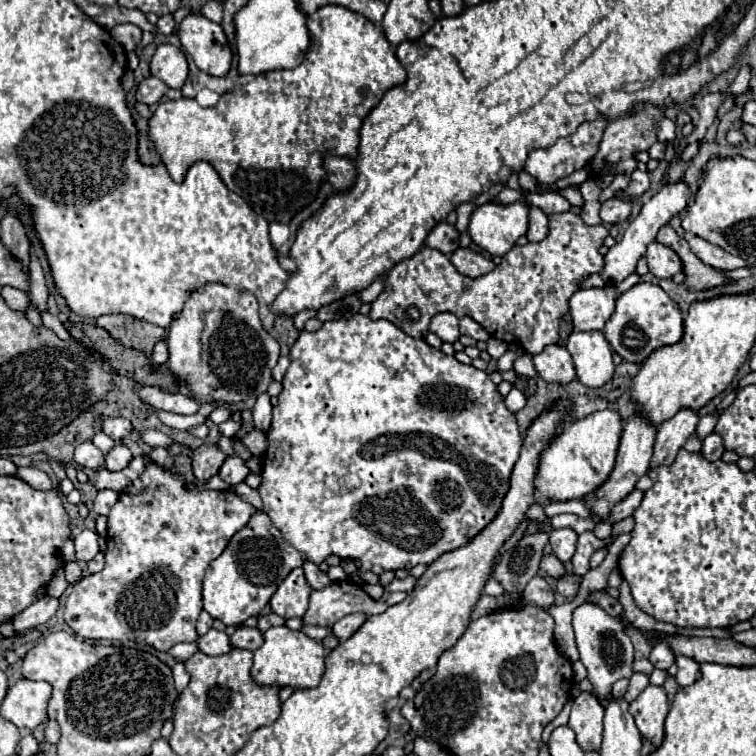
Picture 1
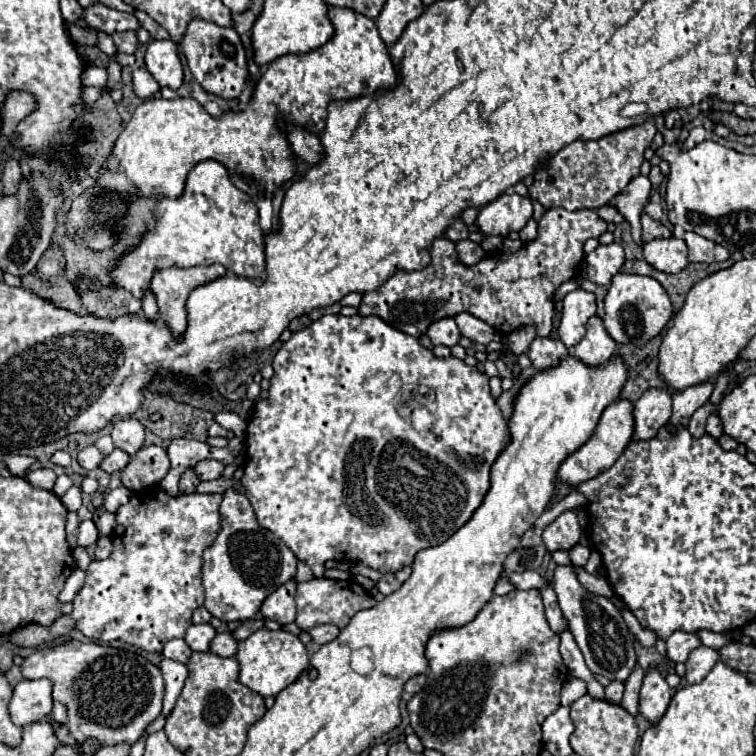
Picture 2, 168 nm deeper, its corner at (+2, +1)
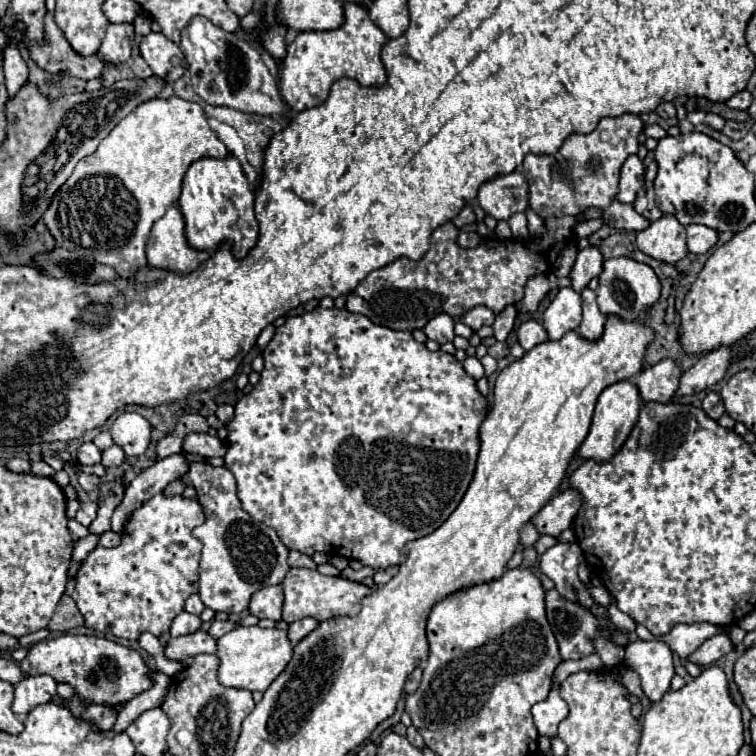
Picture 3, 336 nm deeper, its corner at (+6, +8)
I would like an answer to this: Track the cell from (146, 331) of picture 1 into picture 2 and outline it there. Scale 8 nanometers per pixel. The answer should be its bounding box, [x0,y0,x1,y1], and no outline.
[80,284,140,318]

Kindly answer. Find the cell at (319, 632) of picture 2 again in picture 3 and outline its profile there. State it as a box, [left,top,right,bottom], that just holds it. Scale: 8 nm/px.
[288,617,318,645]

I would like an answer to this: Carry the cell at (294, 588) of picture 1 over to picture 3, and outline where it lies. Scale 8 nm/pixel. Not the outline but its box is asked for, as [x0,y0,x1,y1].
[250,585,284,621]

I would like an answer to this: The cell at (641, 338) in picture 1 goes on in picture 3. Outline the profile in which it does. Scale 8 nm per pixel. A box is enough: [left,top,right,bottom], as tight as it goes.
[596,257,660,321]

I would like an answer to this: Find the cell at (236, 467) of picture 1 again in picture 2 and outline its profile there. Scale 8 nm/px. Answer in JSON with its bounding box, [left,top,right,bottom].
[194,460,224,480]

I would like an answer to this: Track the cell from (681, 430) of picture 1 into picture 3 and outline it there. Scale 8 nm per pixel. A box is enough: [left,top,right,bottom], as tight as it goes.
[676,345,736,397]

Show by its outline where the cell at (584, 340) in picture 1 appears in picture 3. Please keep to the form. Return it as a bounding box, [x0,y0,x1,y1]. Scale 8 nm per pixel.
[576,287,606,341]

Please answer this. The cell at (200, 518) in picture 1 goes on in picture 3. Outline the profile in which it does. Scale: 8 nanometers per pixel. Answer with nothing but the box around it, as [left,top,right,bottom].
[72,493,204,641]

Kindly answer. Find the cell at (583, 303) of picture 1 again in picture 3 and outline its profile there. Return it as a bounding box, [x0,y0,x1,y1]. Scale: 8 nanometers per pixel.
[544,287,582,341]

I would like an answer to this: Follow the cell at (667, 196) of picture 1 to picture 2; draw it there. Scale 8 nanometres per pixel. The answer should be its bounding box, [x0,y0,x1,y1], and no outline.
[582,244,624,286]

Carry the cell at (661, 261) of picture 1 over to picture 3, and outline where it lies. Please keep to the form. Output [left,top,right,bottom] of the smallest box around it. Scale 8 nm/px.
[636,215,688,265]

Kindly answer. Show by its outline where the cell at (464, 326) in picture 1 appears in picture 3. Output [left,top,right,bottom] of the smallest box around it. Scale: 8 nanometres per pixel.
[458,307,496,331]

